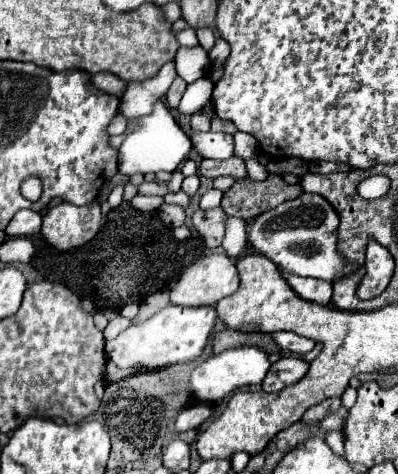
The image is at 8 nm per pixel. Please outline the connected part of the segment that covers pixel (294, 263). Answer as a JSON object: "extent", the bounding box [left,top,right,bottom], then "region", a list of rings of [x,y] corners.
{"extent":[247,192,359,284],"region":[[[305,192],[299,198],[253,218],[247,240],[253,248],[287,272],[327,280],[333,284],[345,276],[351,276],[359,268],[357,264],[341,258],[341,252],[337,250],[337,228],[339,214],[333,210],[333,206],[323,196]]]}

